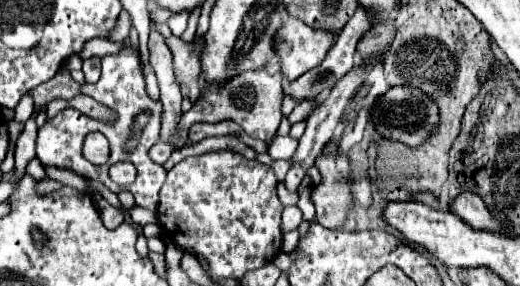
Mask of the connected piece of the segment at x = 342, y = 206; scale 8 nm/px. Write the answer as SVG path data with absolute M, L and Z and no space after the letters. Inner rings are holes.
M321 155L315 161L315 167L321 171L321 185L311 191L311 201L317 211L317 223L327 229L337 229L347 219L351 205L351 187L349 175L337 171L335 155Z

